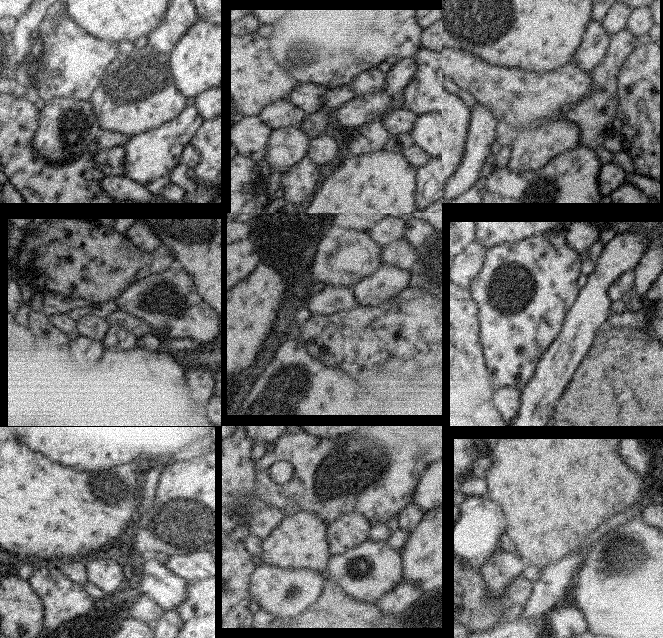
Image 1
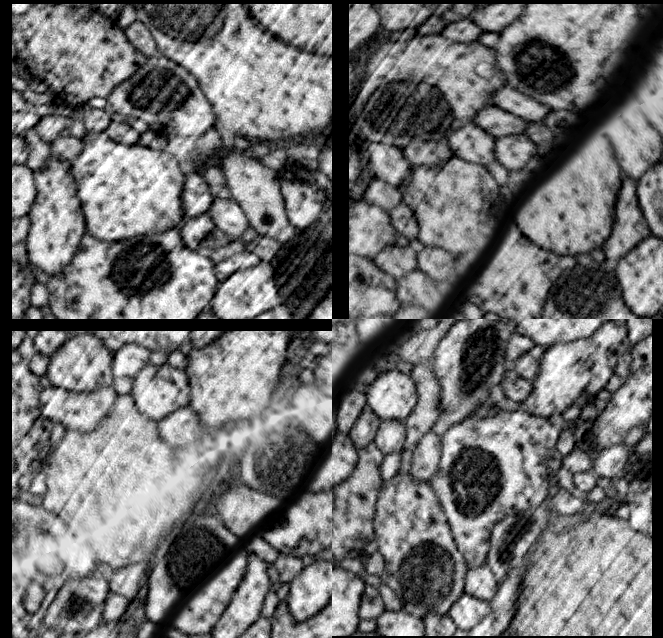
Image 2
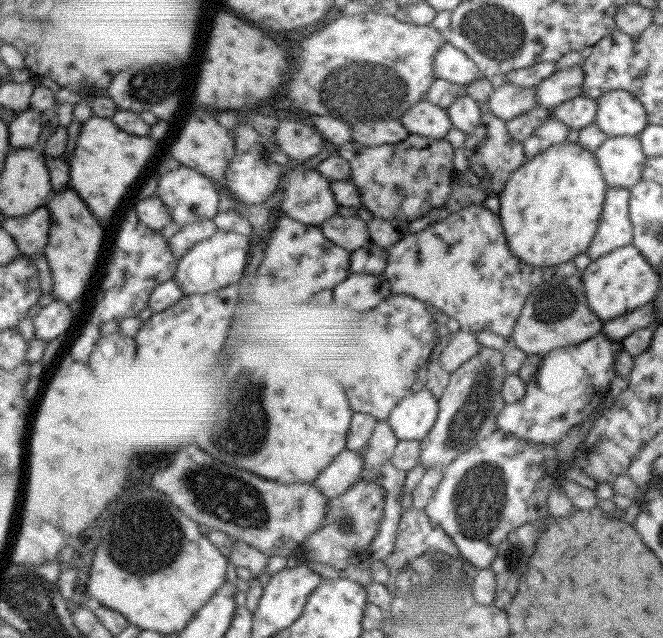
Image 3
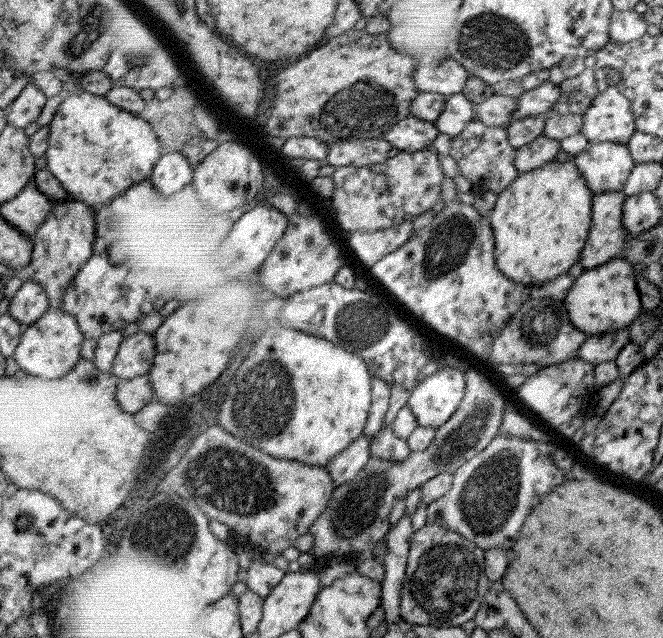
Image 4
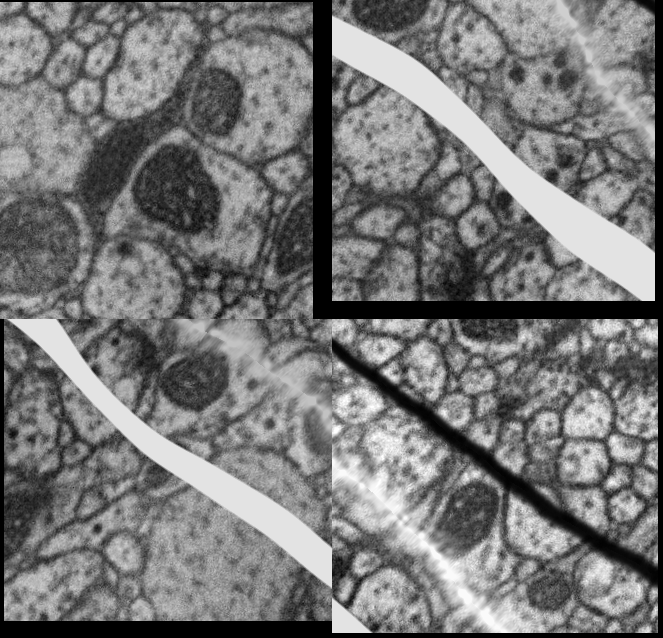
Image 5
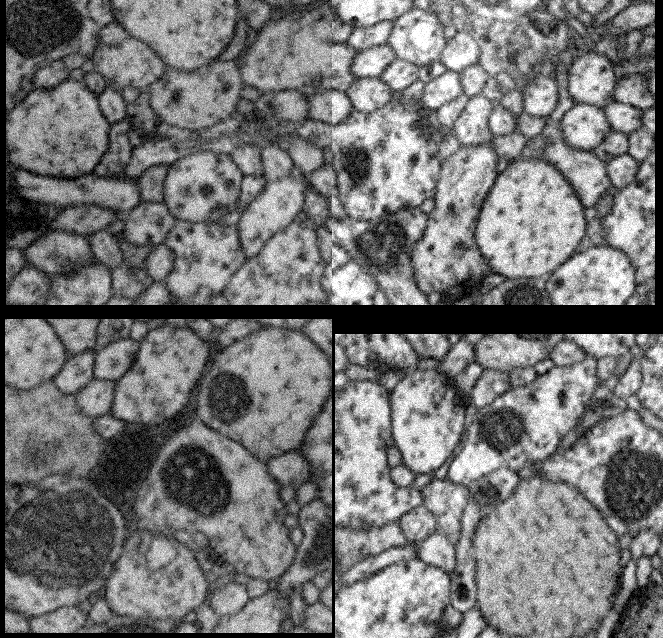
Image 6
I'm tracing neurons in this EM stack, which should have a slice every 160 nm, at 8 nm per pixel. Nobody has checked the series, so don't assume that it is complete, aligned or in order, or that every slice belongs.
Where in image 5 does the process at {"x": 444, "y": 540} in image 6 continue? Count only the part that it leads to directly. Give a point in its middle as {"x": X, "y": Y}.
{"x": 125, "y": 555}

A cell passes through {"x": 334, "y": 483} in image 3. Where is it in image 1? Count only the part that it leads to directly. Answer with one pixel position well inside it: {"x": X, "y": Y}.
{"x": 594, "y": 45}

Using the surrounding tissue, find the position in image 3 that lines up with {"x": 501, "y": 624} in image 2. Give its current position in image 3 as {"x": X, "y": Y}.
{"x": 510, "y": 636}

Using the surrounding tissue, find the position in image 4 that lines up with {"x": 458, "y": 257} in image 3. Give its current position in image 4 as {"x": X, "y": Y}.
{"x": 450, "y": 271}

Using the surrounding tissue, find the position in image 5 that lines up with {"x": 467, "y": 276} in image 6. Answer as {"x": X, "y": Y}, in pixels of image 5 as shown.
{"x": 485, "y": 569}

